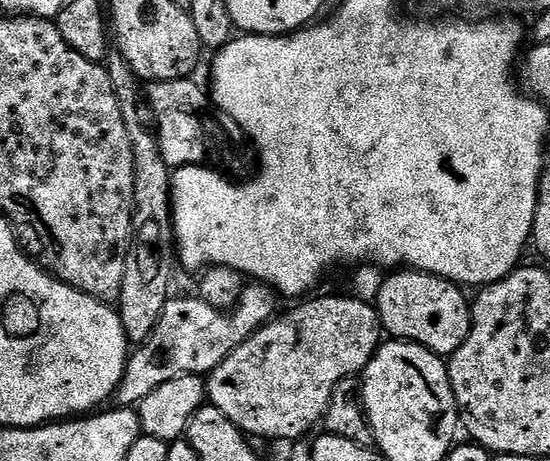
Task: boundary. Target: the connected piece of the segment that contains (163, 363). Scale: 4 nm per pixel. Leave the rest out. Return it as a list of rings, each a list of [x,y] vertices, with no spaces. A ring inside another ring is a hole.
[[[263,285],[245,286],[239,305],[230,313],[206,305],[206,301],[199,297],[176,298],[169,298],[151,337],[129,354],[124,376],[114,396],[119,406],[139,408],[140,403],[146,401],[158,385],[166,385],[166,381],[187,375],[211,375],[238,345],[245,343],[258,328],[271,323],[278,315],[277,292]]]

